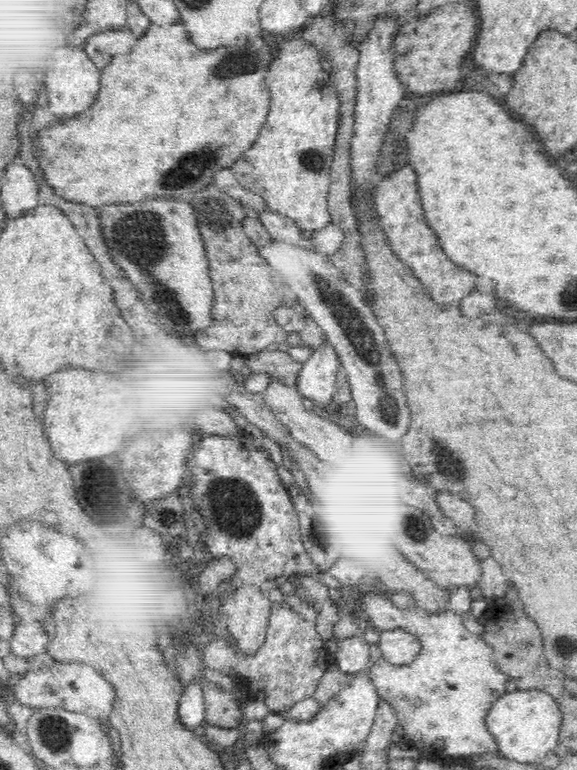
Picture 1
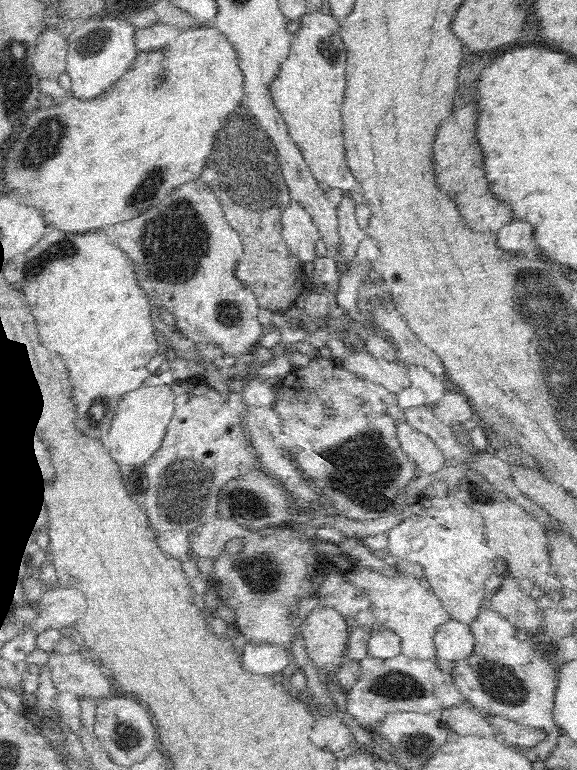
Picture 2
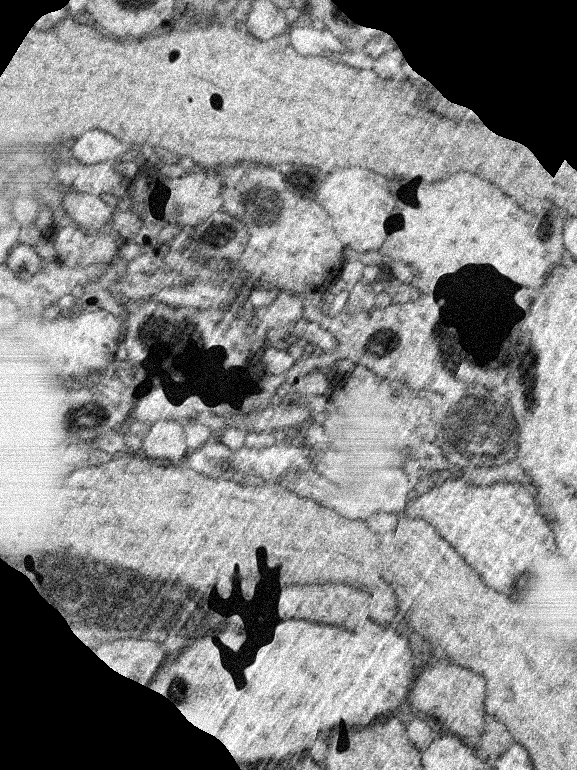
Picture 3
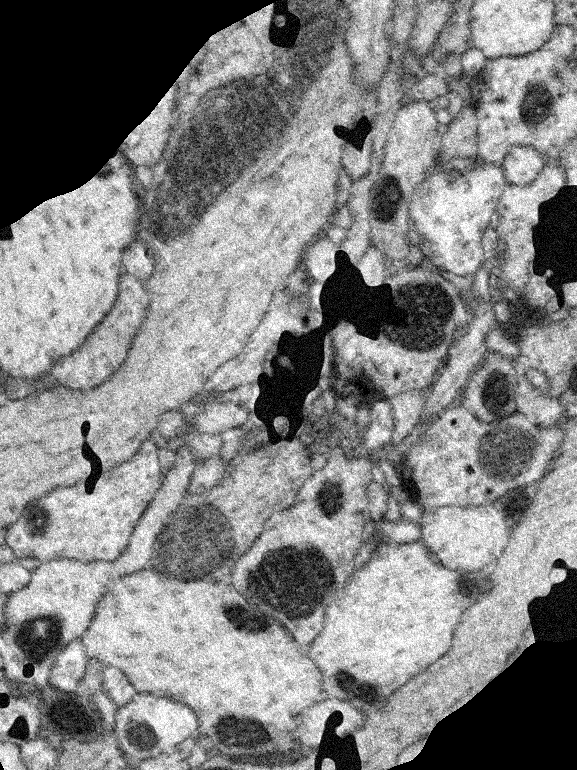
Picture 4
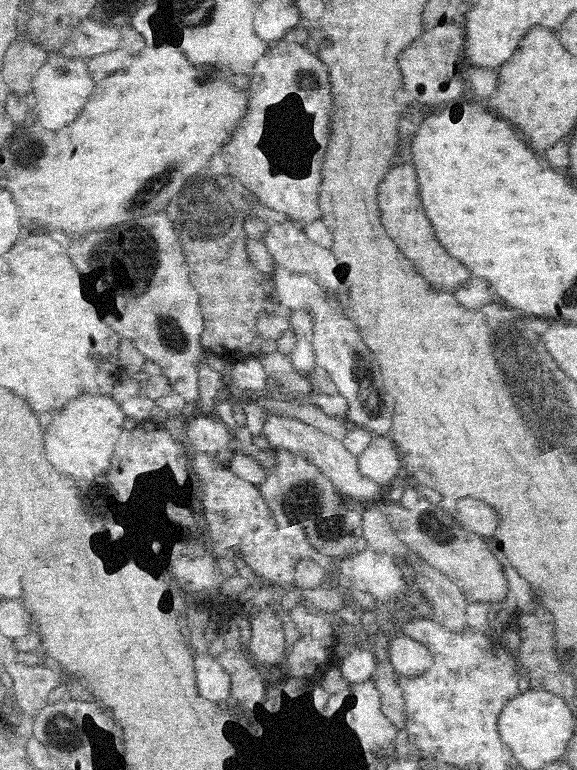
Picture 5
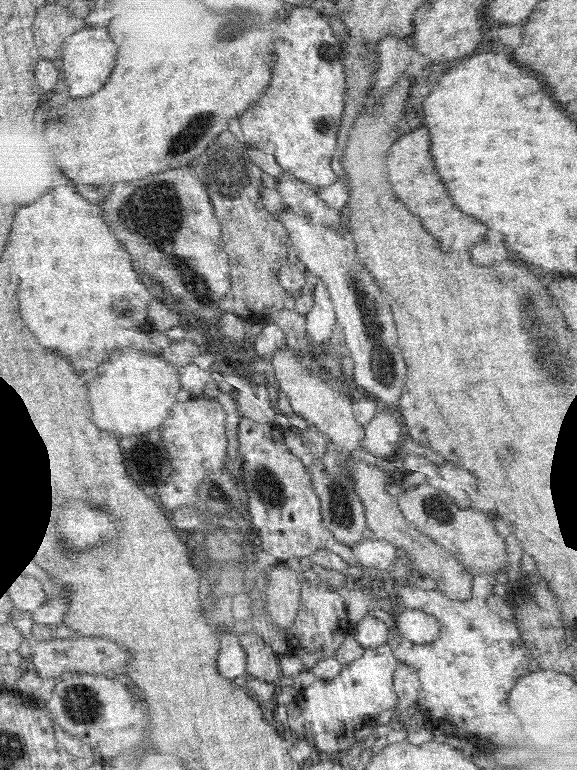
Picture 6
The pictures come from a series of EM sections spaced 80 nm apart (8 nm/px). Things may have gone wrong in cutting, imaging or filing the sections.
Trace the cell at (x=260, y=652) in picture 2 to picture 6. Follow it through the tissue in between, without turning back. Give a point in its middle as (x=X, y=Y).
(x=233, y=660)

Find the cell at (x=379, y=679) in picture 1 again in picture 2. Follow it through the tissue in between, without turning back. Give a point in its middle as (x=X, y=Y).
(x=506, y=678)

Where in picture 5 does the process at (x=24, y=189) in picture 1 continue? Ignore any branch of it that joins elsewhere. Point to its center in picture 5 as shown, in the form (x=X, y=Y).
(x=2, y=226)

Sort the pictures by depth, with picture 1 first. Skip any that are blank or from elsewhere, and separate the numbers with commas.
1, 6, 5, 3, 4, 2

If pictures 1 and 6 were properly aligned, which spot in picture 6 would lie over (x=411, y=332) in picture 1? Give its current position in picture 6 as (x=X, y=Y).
(x=408, y=282)

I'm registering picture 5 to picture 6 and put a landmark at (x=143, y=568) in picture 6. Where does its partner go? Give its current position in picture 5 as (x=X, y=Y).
(x=121, y=594)

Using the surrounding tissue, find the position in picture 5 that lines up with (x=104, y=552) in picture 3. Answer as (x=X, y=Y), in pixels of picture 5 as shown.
(x=511, y=438)

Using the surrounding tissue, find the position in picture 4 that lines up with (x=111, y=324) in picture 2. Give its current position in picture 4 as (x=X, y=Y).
(x=394, y=598)

